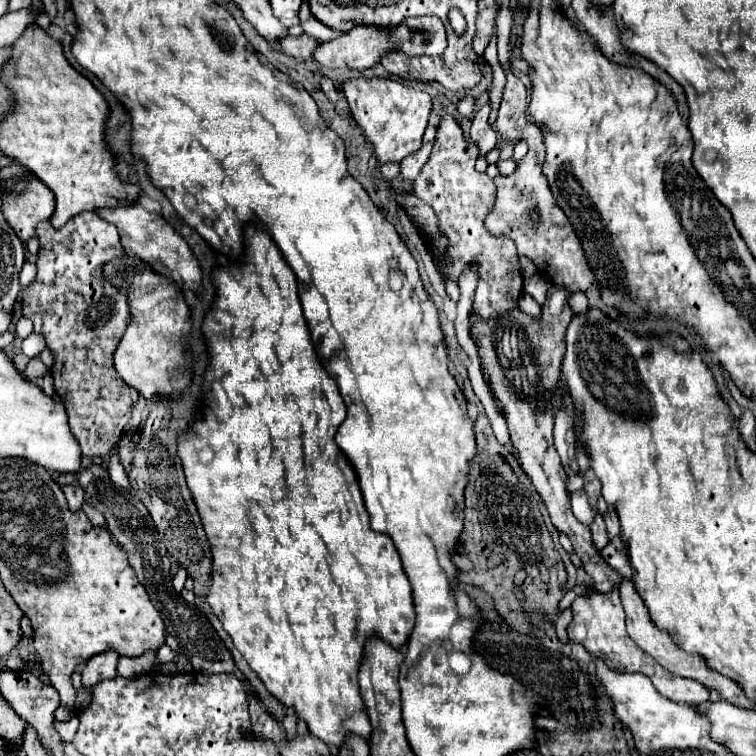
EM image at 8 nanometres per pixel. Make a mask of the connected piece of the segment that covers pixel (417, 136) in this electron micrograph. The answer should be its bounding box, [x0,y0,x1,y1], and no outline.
[341,78,431,162]

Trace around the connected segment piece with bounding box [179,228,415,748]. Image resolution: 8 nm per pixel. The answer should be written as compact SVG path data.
M251 228L245 242L249 246L249 252L245 254L243 262L235 262L231 268L217 268L213 272L213 282L217 286L217 300L213 312L209 312L203 322L203 334L211 354L211 366L205 372L205 380L209 382L207 408L203 420L195 422L195 426L189 432L179 436L179 458L183 462L187 486L195 498L199 516L203 518L203 528L211 542L213 578L207 590L207 602L211 610L233 638L235 648L243 654L243 658L253 668L253 672L257 672L257 676L263 680L267 690L281 702L287 714L289 712L297 714L297 718L301 718L307 724L309 732L315 738L323 740L331 748L339 748L347 740L347 734L357 734L363 740L371 740L373 728L359 694L359 666L363 664L365 644L373 636L381 638L391 648L395 646L395 650L403 650L409 644L411 632L415 628L411 584L401 568L401 558L391 538L375 534L369 528L369 514L365 510L361 490L355 482L355 472L351 470L347 458L343 458L343 452L335 444L335 434L347 416L347 406L339 394L337 382L327 374L327 370L321 366L317 358L309 334L309 326L299 302L297 278L283 260L275 242L271 242L269 234Z

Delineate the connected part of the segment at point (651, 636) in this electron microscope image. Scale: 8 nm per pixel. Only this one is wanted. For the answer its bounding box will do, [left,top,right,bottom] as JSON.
[619,578,753,708]

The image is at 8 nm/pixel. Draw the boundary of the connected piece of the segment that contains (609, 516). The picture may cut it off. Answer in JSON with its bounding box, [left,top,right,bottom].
[603,504,621,538]

